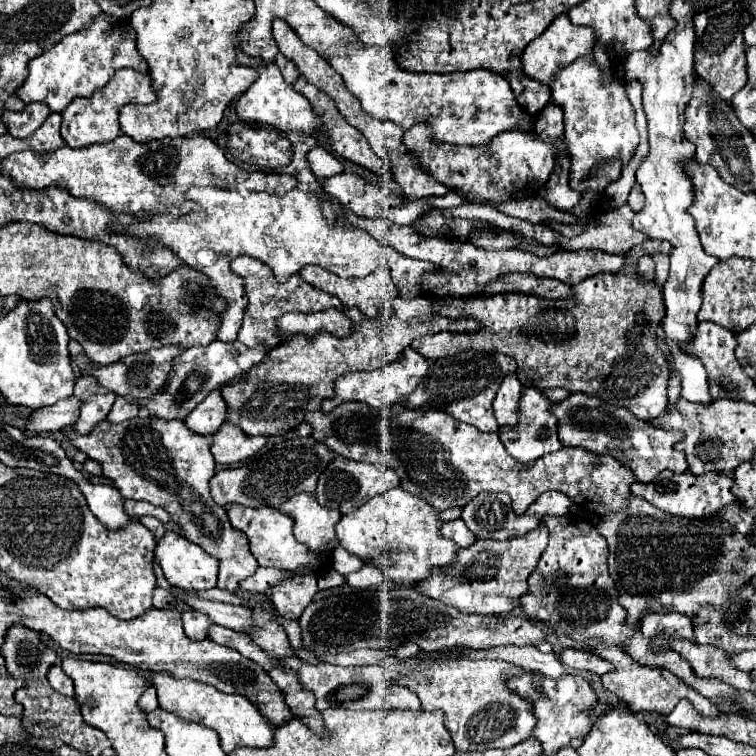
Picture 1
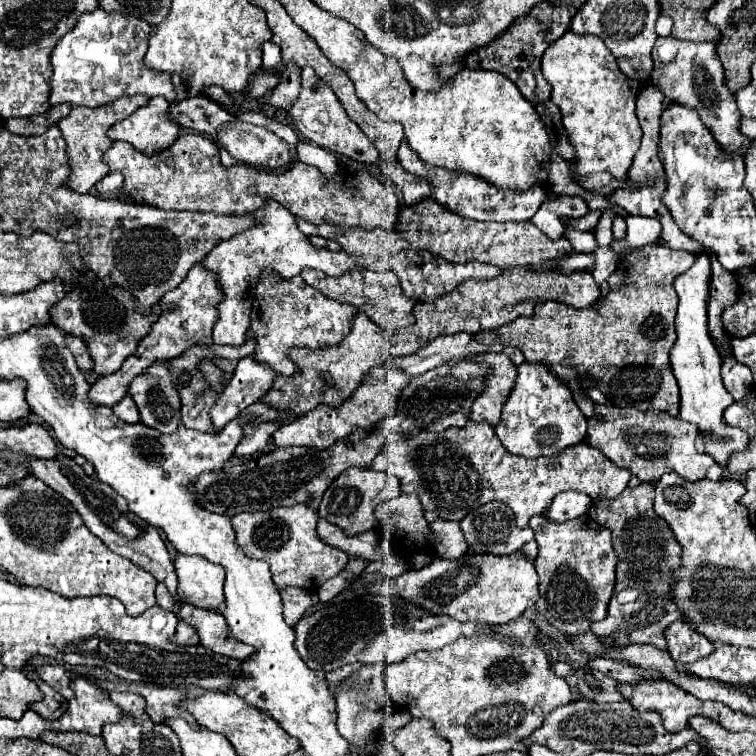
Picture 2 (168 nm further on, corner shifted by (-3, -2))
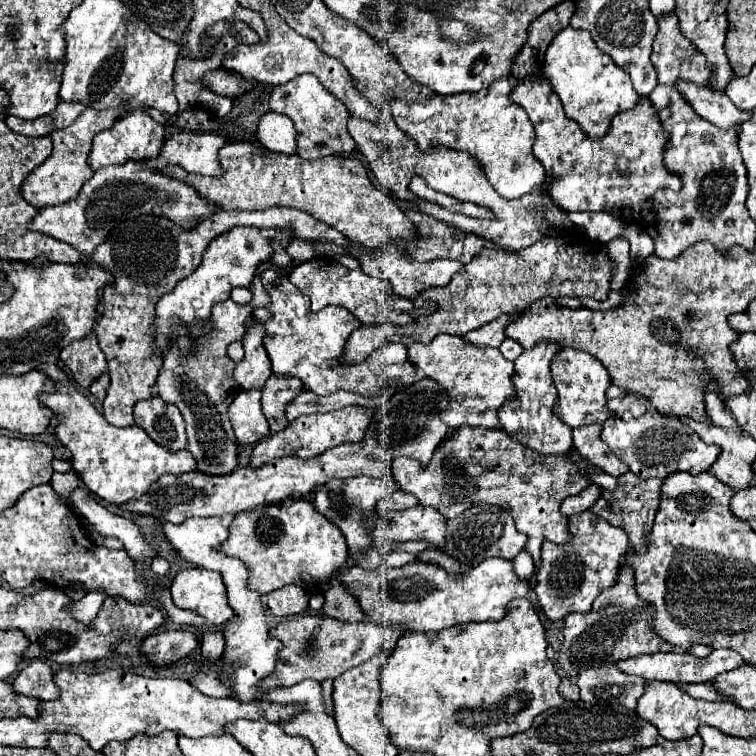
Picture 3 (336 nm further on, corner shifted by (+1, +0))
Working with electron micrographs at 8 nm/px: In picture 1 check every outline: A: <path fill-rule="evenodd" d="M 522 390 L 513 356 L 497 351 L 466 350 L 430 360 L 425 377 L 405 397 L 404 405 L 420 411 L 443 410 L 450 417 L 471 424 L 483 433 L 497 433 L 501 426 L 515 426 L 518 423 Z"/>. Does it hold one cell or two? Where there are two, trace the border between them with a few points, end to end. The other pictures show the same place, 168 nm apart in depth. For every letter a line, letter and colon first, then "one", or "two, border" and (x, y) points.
A: two, border (516, 373), (509, 373), (501, 381), (491, 402), (493, 418), (498, 427)

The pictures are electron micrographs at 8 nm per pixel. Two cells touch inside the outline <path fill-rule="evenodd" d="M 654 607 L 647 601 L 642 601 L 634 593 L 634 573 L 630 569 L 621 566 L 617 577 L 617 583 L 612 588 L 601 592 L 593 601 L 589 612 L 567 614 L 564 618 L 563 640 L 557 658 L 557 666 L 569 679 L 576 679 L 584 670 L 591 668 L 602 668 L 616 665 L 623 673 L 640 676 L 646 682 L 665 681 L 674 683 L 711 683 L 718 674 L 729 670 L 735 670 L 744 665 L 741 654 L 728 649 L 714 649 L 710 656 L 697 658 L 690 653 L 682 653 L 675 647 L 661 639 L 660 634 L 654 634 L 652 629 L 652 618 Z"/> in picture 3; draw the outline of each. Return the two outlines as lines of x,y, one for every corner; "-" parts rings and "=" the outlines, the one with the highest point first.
621,566
617,583
595,598
589,612
573,612
565,616
557,666
566,678
575,680
587,669
616,665
639,654
676,650
662,640
660,634
654,634
651,625
653,616
654,607
634,593
634,573
=
714,649
710,656
697,658
690,653
682,653
680,650
671,652
655,652
655,654
639,654
634,658
617,662
616,668
623,673
640,676
646,682
665,681
674,683
711,683
718,674
729,670
735,670
738,666
744,665
741,654
728,649

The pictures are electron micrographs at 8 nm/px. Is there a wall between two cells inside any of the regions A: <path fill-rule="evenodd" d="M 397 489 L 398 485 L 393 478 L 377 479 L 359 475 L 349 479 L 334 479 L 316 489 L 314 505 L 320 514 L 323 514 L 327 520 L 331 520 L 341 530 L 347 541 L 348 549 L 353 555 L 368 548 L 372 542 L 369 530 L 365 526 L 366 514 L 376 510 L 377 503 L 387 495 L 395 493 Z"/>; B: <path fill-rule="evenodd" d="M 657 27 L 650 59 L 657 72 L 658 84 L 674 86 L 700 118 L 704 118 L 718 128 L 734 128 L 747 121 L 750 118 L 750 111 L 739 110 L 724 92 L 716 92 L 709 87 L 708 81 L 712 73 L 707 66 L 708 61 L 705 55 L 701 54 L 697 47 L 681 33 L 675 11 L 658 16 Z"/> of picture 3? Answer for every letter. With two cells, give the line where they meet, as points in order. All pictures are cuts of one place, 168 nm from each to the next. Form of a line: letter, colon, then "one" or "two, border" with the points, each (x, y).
A: one
B: two, border (674, 85), (679, 78), (688, 78), (691, 81), (708, 86)

